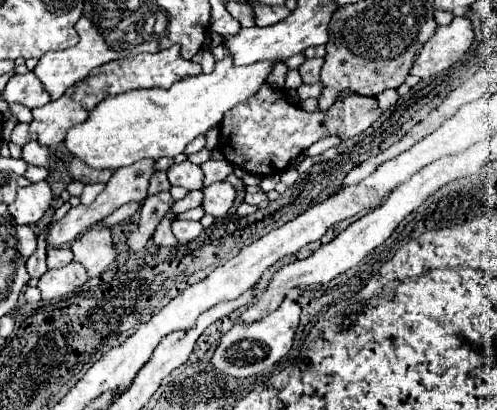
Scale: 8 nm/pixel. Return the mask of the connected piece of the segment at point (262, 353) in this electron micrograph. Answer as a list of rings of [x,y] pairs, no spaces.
[[[285,298],[283,304],[271,312],[267,318],[253,322],[253,324],[243,324],[235,322],[229,332],[225,332],[219,340],[219,346],[215,348],[215,354],[211,358],[211,364],[217,372],[223,372],[233,378],[249,378],[257,376],[269,368],[273,368],[291,348],[295,330],[299,326],[299,316],[301,308],[295,300]]]

